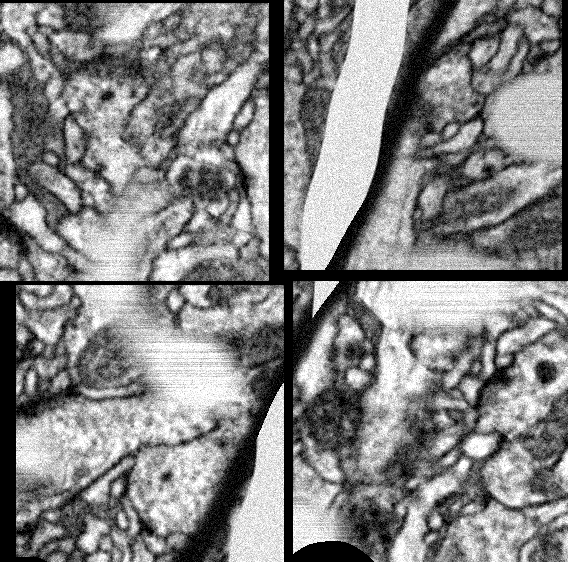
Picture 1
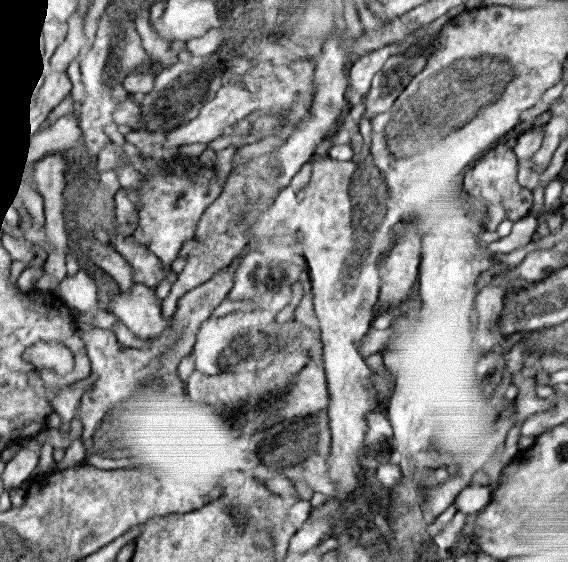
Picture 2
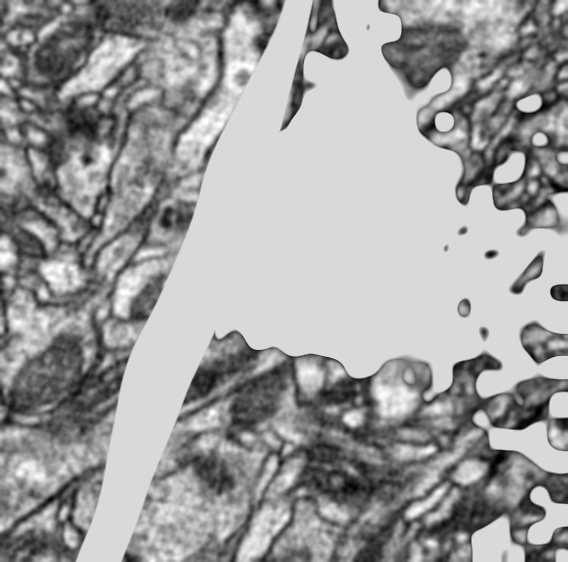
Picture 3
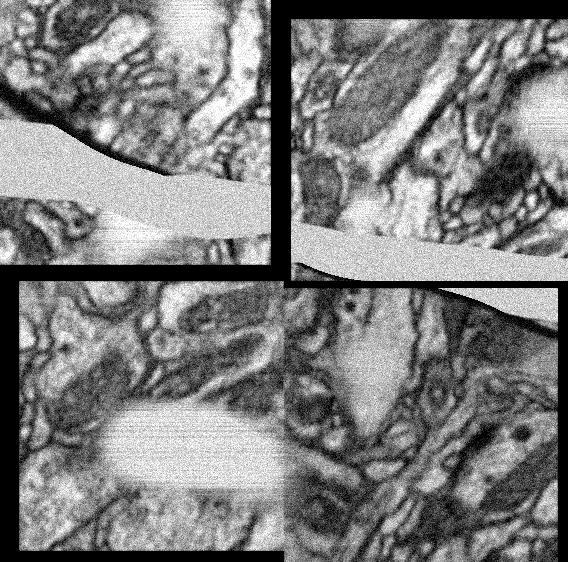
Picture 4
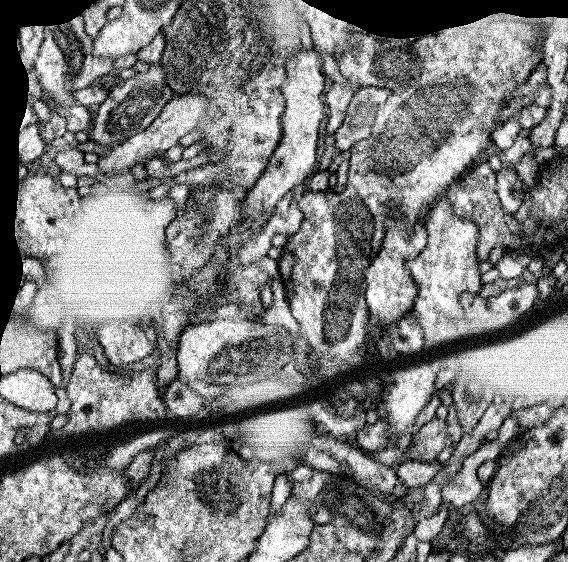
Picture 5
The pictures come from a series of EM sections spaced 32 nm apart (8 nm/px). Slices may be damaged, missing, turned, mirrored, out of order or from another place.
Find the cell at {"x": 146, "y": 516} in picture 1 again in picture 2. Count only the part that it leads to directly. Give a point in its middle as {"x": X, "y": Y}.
{"x": 203, "y": 557}

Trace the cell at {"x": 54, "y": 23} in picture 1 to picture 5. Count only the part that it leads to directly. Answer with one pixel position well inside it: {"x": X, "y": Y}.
{"x": 78, "y": 118}

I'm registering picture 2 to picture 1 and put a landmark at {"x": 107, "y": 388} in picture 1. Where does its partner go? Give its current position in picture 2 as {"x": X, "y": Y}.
{"x": 120, "y": 458}

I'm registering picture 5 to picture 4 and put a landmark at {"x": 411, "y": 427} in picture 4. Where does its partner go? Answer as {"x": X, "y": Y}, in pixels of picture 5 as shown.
{"x": 446, "y": 426}

